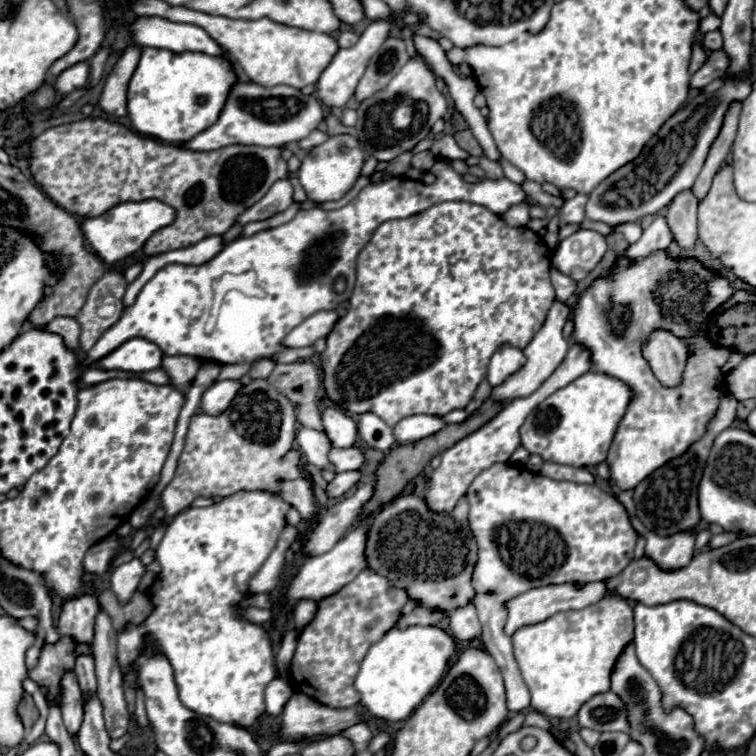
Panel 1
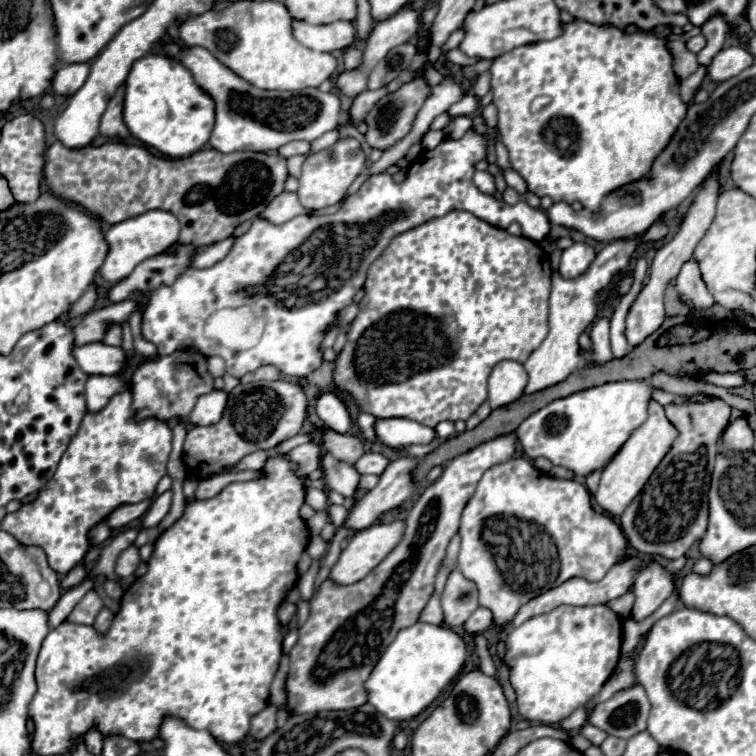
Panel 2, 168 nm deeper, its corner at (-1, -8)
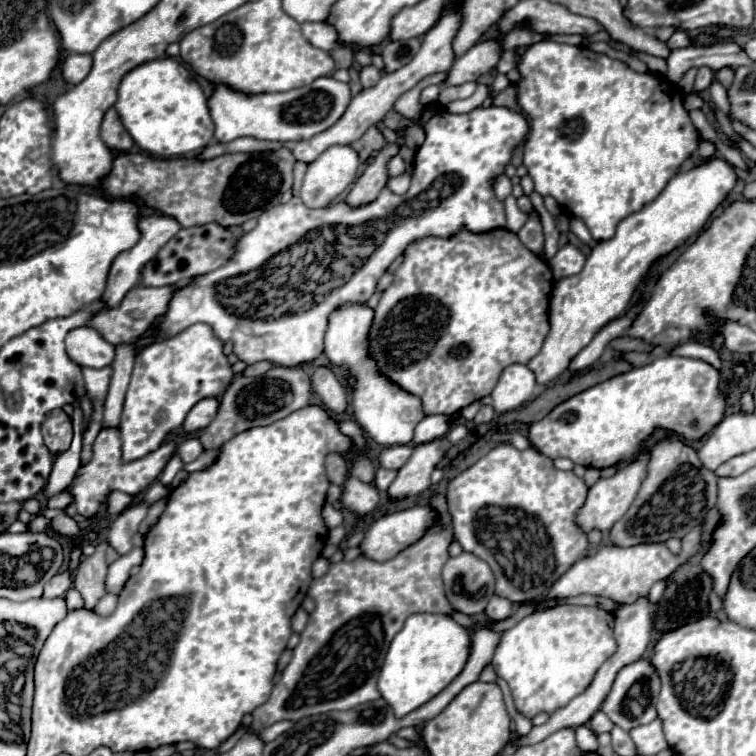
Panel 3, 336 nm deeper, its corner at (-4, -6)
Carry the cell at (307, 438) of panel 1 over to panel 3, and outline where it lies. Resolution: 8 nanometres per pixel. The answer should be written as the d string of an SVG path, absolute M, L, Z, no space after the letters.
M347 476L343 484L343 494L341 494L341 504L353 512L359 512L361 516L371 512L379 504L381 496L377 488L371 484L367 486L365 482L359 482L355 476Z

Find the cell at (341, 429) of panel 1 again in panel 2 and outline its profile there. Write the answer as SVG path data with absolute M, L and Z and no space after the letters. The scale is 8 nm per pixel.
M324 392L316 400L316 412L324 420L324 424L328 428L332 428L334 432L340 432L340 434L348 432L348 428L350 428L350 414L348 414L344 402L338 398L336 392Z

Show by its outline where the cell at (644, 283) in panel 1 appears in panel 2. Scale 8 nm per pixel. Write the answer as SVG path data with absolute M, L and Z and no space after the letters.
M650 402L648 408L648 420L628 438L628 442L618 450L618 454L610 460L610 464L602 470L602 478L598 484L598 492L594 494L594 502L612 518L618 518L624 508L640 494L646 480L654 472L656 464L664 458L664 452L672 446L672 440L676 438L676 432L672 432L672 424L668 424L668 418L664 416L664 408L658 402Z

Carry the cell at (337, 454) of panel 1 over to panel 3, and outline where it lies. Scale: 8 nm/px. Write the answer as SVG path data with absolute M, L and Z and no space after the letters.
M407 444L407 446L389 446L389 448L385 448L379 454L377 460L379 460L379 466L381 468L397 470L397 468L401 468L407 462L407 458L411 456L411 452L413 452L413 446L411 444Z

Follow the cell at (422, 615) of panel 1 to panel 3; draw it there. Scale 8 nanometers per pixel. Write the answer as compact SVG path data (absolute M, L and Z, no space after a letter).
M467 552L447 560L447 564L443 566L443 584L445 584L445 596L451 602L453 610L463 612L467 616L475 616L483 612L489 598L495 594L495 578L491 574L491 568L483 560Z

